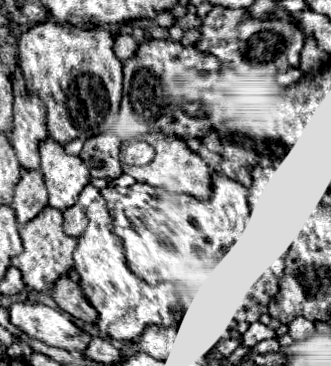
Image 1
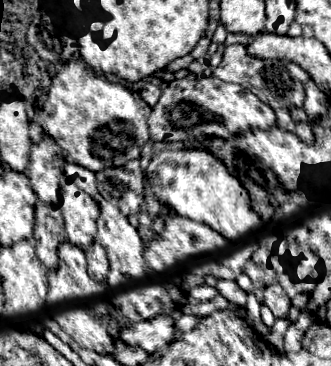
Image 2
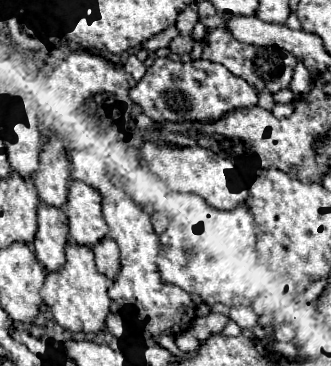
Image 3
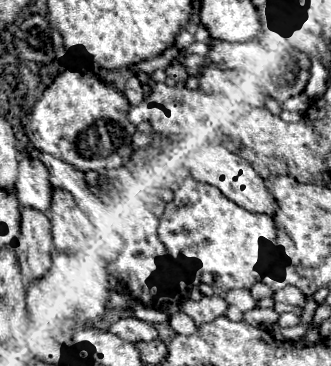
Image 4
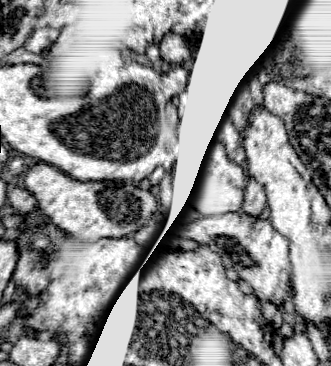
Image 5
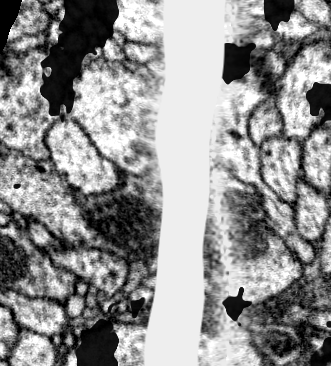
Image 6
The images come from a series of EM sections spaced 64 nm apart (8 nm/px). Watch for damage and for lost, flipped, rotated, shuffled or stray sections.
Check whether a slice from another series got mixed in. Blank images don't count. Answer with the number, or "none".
5

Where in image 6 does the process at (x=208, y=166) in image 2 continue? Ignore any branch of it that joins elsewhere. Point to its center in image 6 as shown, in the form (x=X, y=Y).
(x=77, y=161)

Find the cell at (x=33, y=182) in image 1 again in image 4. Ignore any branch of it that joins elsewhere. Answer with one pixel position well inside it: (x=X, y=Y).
(x=36, y=242)

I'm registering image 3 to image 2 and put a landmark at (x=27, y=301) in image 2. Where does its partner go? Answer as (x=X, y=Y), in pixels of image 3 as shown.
(x=23, y=289)

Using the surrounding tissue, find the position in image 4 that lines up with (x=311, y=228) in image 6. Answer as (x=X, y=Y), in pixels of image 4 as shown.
(x=30, y=175)

